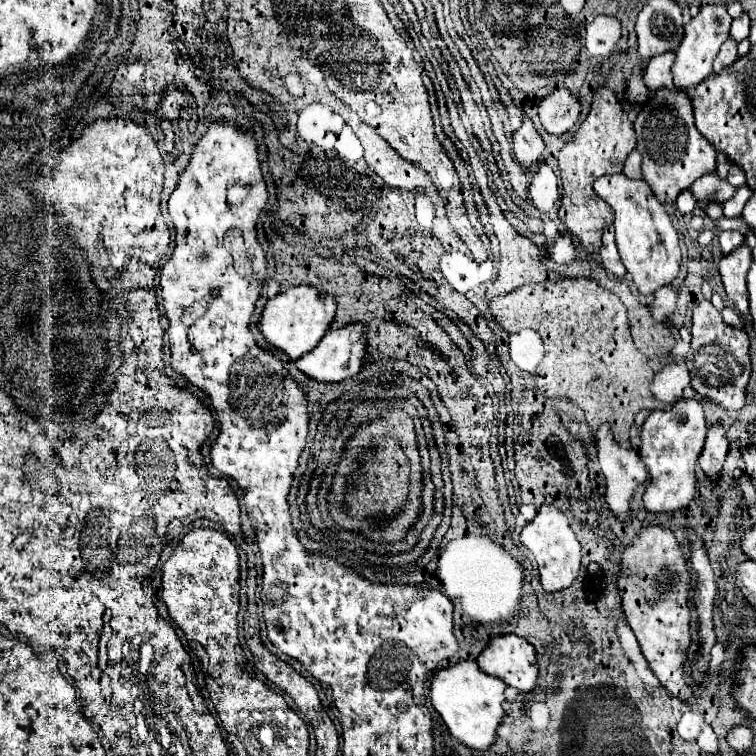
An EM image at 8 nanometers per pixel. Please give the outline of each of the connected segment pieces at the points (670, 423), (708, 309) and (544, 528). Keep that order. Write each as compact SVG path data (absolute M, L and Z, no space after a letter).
M680 400L670 410L654 410L642 424L640 456L650 472L650 486L644 492L648 512L674 512L684 508L694 498L696 462L706 438L706 422L702 404L696 400Z
M700 300L694 308L692 318L692 344L686 354L686 366L692 378L692 388L714 402L716 406L734 412L744 406L746 384L750 378L750 356L748 356L748 336L744 330L728 326L722 322L720 312L708 302Z
M540 506L536 518L522 528L520 542L534 554L538 562L540 582L546 592L564 590L576 580L578 570L580 570L580 558L582 558L580 544L576 540L574 530L570 528L568 516L560 512L556 506Z

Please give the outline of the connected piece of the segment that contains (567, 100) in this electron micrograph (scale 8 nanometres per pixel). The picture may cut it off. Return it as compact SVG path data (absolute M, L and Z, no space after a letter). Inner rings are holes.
M554 90L538 104L538 116L548 134L564 134L576 126L580 120L580 102L578 98L566 90Z

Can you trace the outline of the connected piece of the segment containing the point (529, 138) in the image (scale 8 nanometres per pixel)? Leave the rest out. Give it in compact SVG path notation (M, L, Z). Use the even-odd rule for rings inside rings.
M524 118L520 130L514 134L512 150L514 150L514 158L524 168L530 168L532 164L536 164L536 162L542 160L544 142L542 142L540 134L534 130L534 124L532 124L530 118Z

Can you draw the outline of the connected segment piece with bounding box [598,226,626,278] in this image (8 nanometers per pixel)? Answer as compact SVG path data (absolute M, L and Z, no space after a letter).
M608 226L604 230L604 236L602 236L602 248L598 252L600 256L600 262L604 266L606 272L614 274L616 278L622 278L626 274L624 270L624 264L620 262L620 256L618 256L618 248L616 248L616 242L614 242L614 234L612 234L612 226Z

